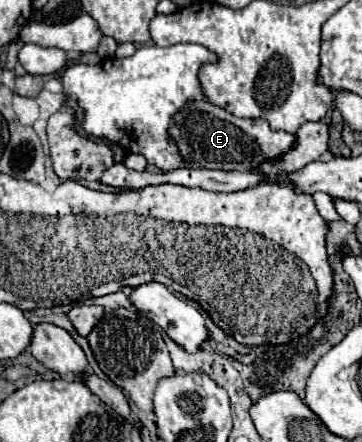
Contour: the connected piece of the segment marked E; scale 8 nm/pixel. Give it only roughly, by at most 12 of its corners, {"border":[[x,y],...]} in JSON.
{"border":[[207,99],[183,105],[171,137],[187,163],[251,171],[291,133]]}

